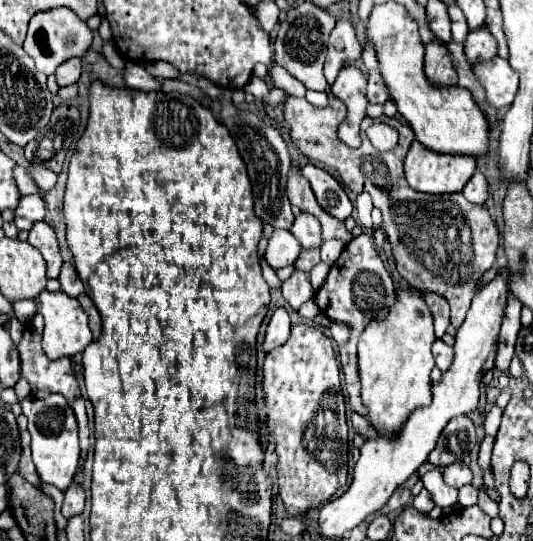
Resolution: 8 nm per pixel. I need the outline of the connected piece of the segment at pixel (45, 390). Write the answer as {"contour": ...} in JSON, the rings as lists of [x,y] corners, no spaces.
{"contour":[[[36,314],[28,324],[26,324],[26,330],[24,330],[24,336],[22,336],[22,342],[18,346],[20,350],[20,358],[22,358],[22,376],[28,380],[30,388],[32,388],[32,396],[34,398],[44,398],[48,394],[62,394],[68,404],[72,406],[74,414],[76,414],[76,420],[78,420],[78,426],[80,426],[80,448],[82,448],[82,462],[86,460],[86,454],[88,454],[88,418],[86,418],[86,408],[84,408],[84,398],[80,394],[80,388],[78,388],[78,382],[72,374],[72,364],[70,364],[70,358],[60,358],[60,360],[50,360],[44,356],[44,350],[40,346],[42,342],[42,328],[44,328],[44,318],[42,314]]]}

